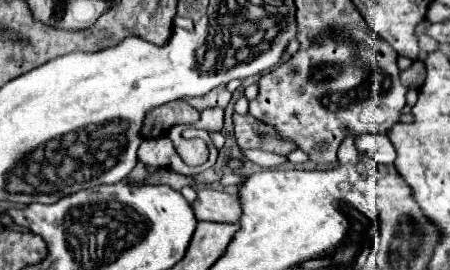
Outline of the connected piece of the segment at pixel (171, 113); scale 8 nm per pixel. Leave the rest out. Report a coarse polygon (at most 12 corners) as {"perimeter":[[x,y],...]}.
{"perimeter":[[186,101],[146,113],[142,137],[160,139],[178,123],[196,123],[200,113]]}

